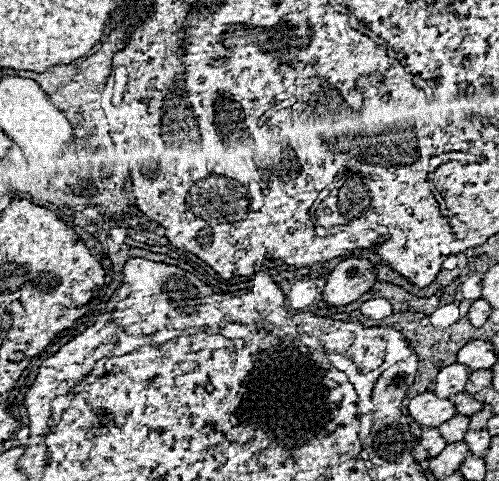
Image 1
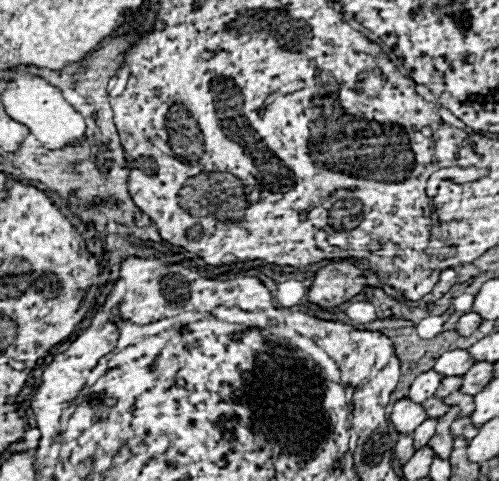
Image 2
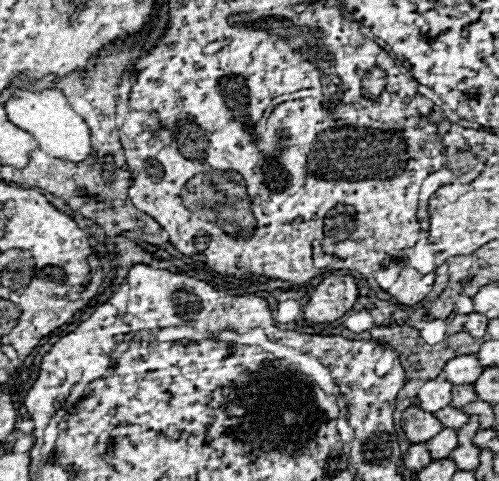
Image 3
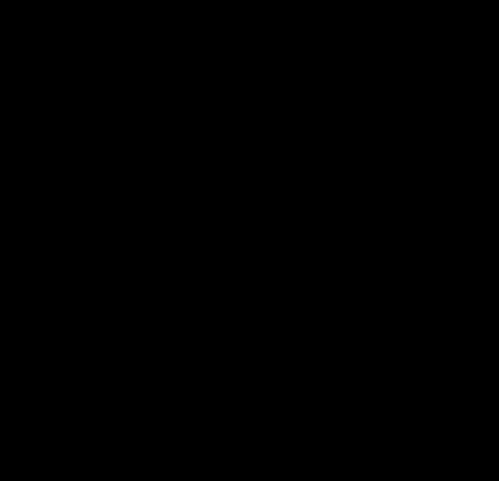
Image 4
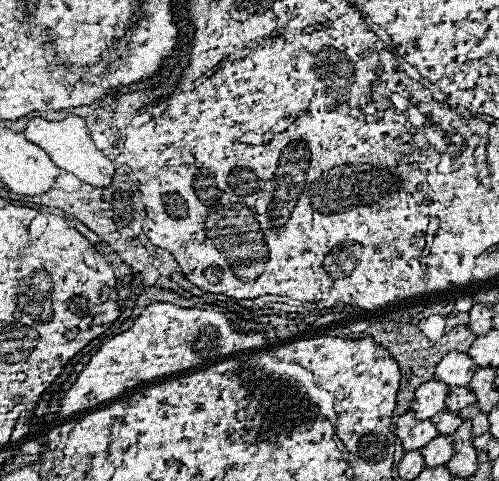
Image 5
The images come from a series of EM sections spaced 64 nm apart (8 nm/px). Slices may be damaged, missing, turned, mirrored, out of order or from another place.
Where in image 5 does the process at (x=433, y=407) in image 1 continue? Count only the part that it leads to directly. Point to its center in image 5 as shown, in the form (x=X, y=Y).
(x=413, y=434)

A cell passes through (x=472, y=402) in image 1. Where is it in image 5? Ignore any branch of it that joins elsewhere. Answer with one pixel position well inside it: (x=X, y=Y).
(x=447, y=423)

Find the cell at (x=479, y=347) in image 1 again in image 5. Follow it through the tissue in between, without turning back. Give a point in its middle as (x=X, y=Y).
(x=456, y=370)

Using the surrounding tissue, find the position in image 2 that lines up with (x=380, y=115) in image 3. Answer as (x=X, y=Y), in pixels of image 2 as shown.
(x=379, y=114)

